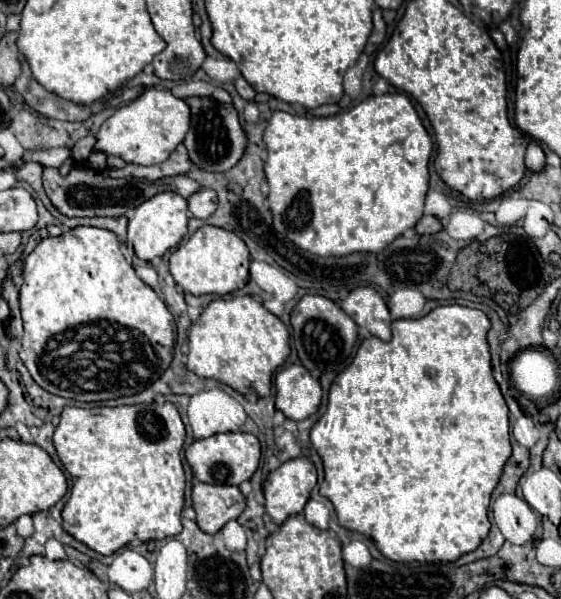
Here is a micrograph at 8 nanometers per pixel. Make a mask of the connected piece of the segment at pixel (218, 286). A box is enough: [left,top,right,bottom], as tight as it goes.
[171,225,249,295]

